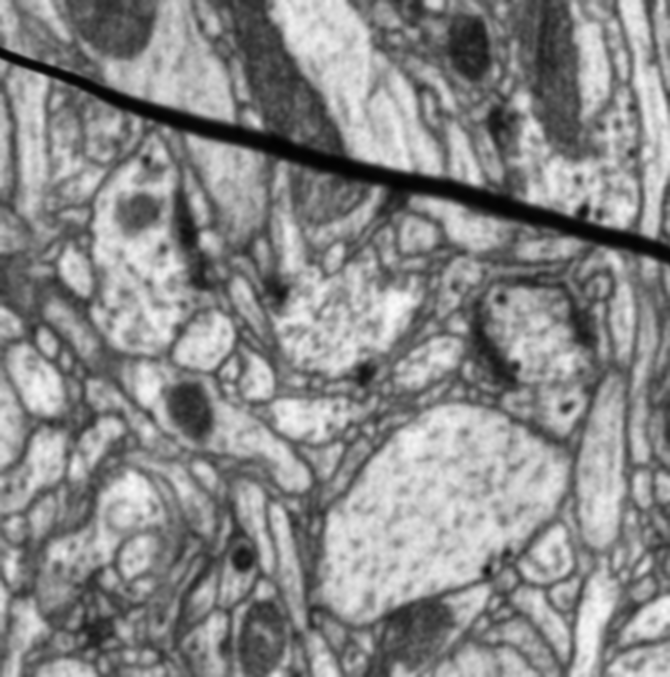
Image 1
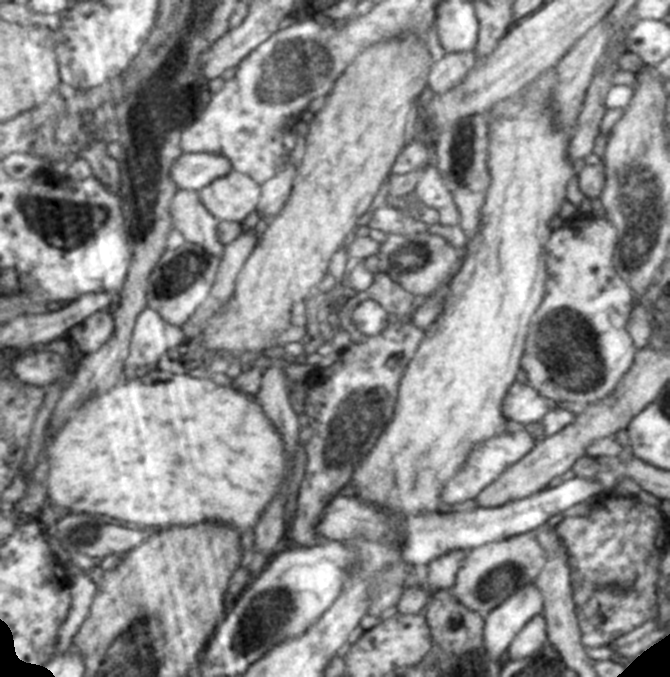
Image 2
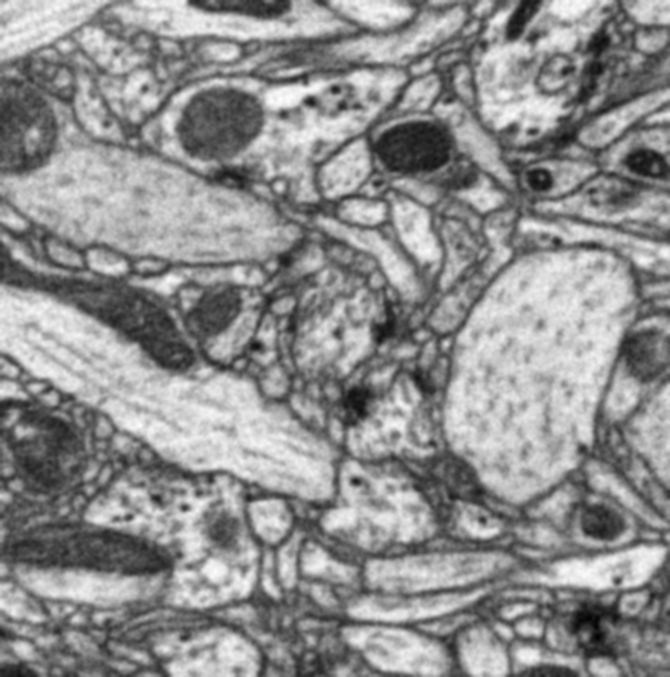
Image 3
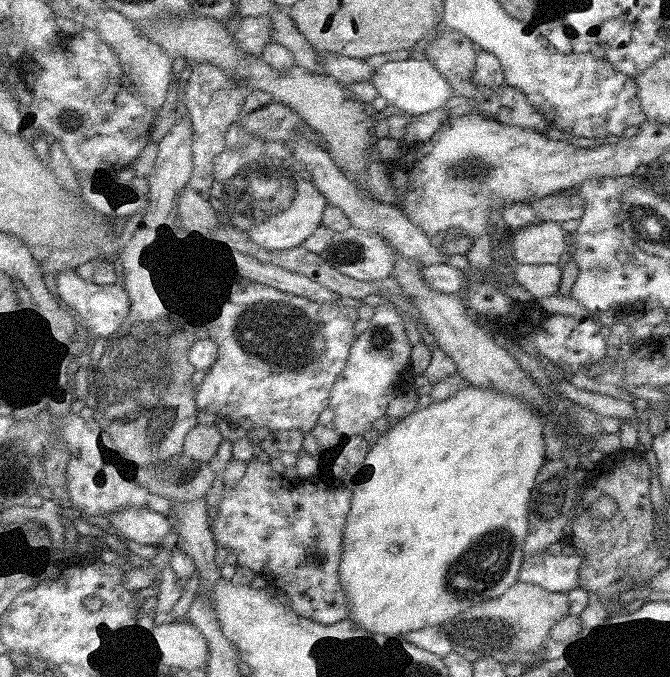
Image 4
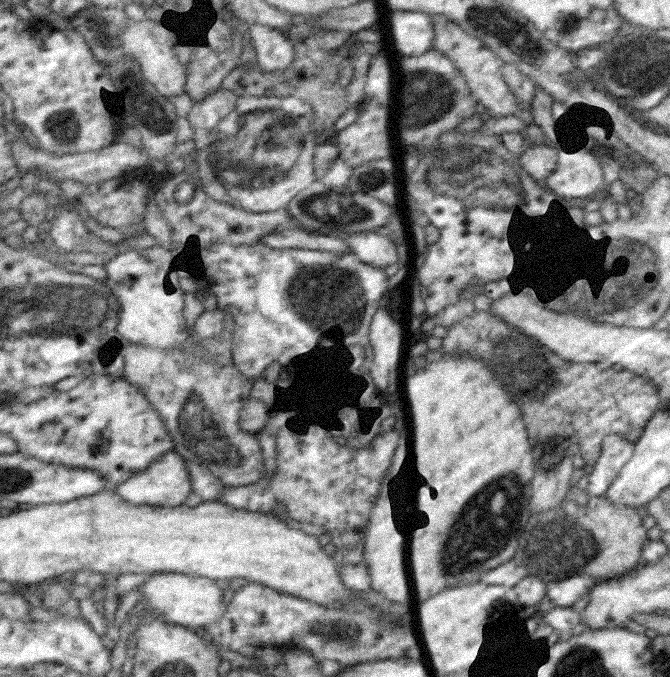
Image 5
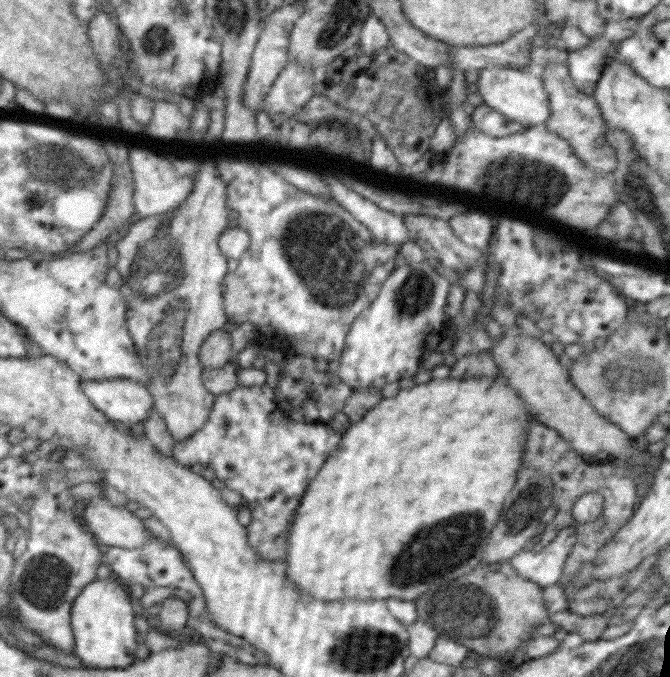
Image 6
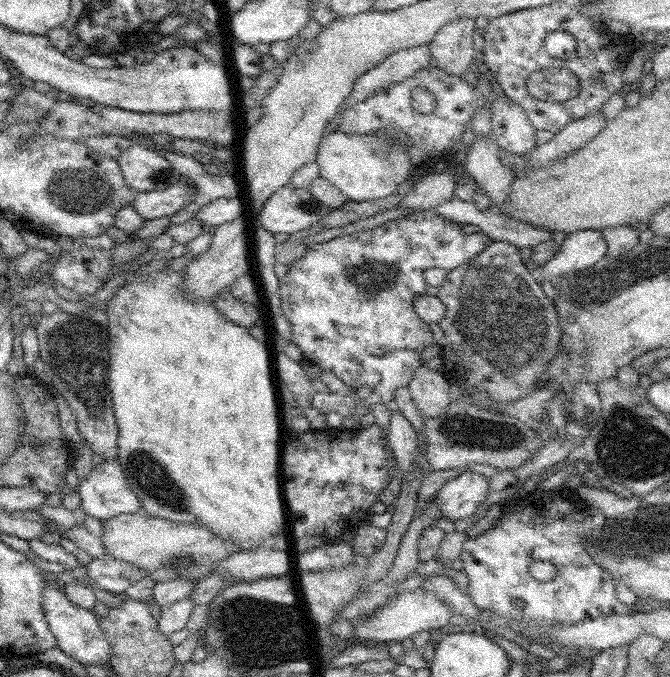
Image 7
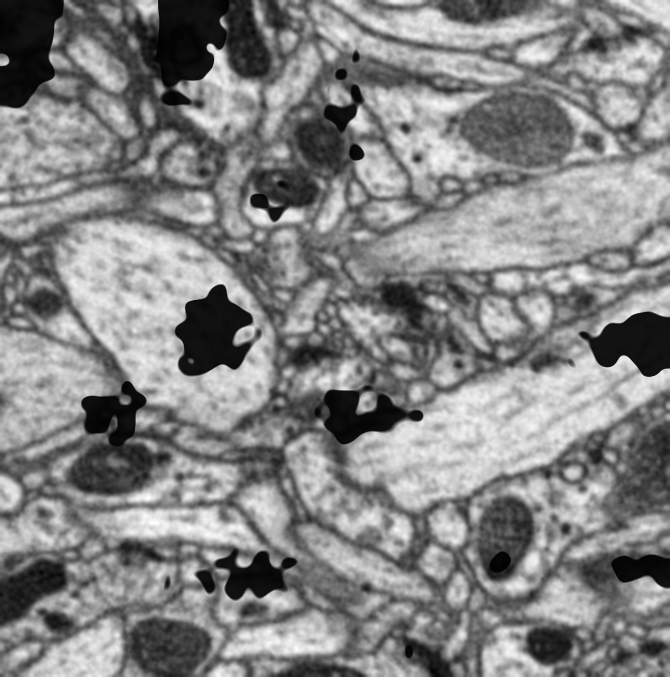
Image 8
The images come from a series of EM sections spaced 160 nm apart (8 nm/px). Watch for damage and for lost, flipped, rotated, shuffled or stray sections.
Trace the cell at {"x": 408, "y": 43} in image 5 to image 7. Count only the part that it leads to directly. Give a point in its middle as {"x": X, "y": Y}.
{"x": 278, "y": 18}

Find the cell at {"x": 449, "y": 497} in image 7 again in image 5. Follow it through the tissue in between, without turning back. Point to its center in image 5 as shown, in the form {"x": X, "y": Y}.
{"x": 168, "y": 484}

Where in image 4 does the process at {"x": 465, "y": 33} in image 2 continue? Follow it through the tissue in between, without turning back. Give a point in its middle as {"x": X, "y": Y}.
{"x": 105, "y": 309}

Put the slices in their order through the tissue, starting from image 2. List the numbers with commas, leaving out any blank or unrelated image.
2, 8, 3, 1, 7, 4, 6, 5

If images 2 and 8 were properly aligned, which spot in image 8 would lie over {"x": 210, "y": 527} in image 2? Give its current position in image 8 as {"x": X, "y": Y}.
{"x": 134, "y": 371}

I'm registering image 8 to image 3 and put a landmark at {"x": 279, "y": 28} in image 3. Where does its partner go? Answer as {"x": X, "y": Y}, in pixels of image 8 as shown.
{"x": 452, "y": 34}

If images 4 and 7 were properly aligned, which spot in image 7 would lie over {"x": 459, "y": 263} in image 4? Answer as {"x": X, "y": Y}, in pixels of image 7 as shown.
{"x": 226, "y": 193}

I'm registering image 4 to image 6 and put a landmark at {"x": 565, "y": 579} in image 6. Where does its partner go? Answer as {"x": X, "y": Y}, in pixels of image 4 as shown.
{"x": 599, "y": 581}

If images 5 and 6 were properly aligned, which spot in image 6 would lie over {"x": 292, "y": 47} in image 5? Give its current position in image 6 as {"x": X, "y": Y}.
{"x": 391, "y": 65}

